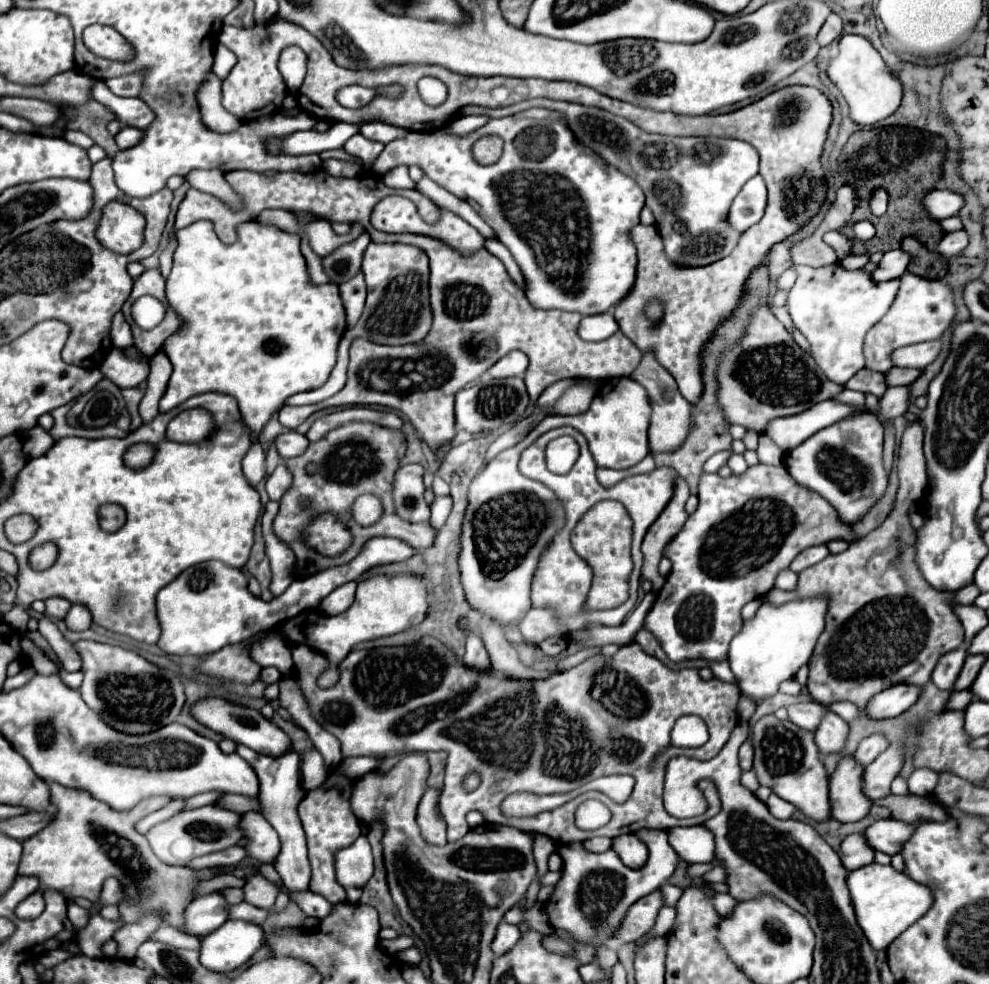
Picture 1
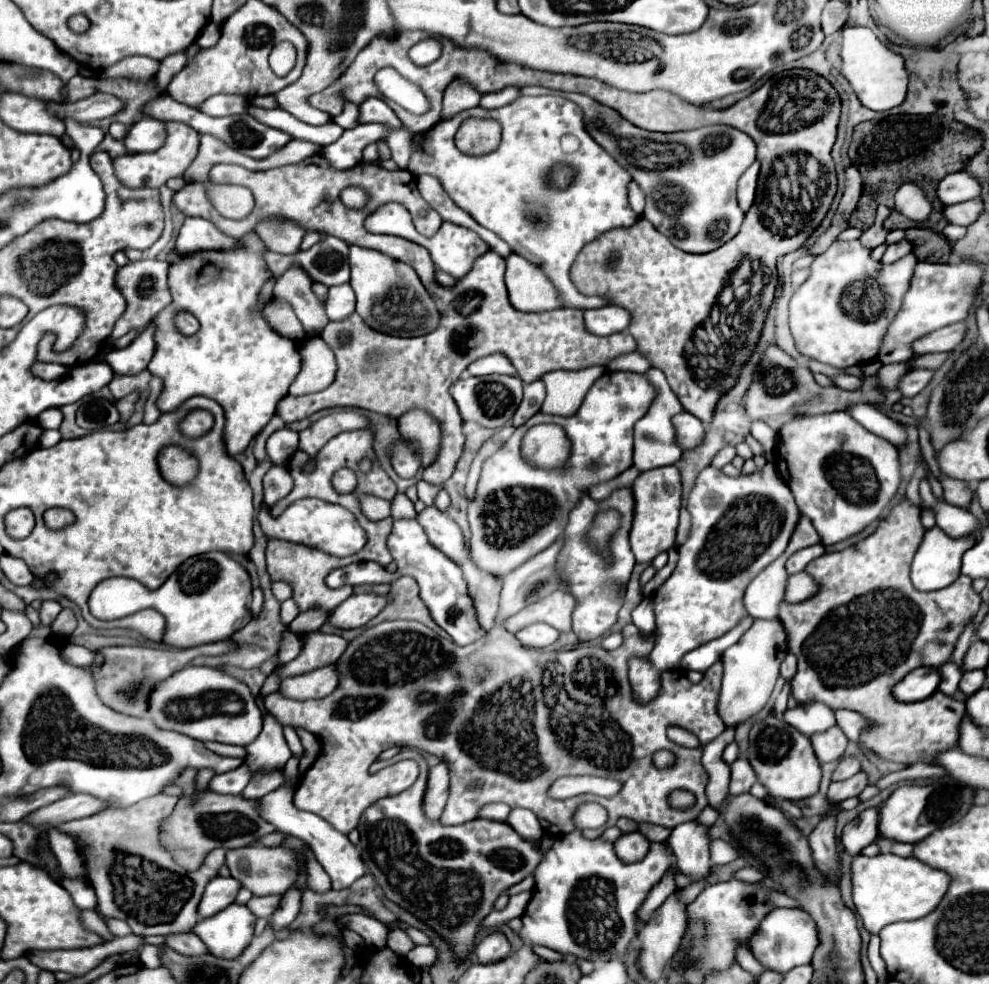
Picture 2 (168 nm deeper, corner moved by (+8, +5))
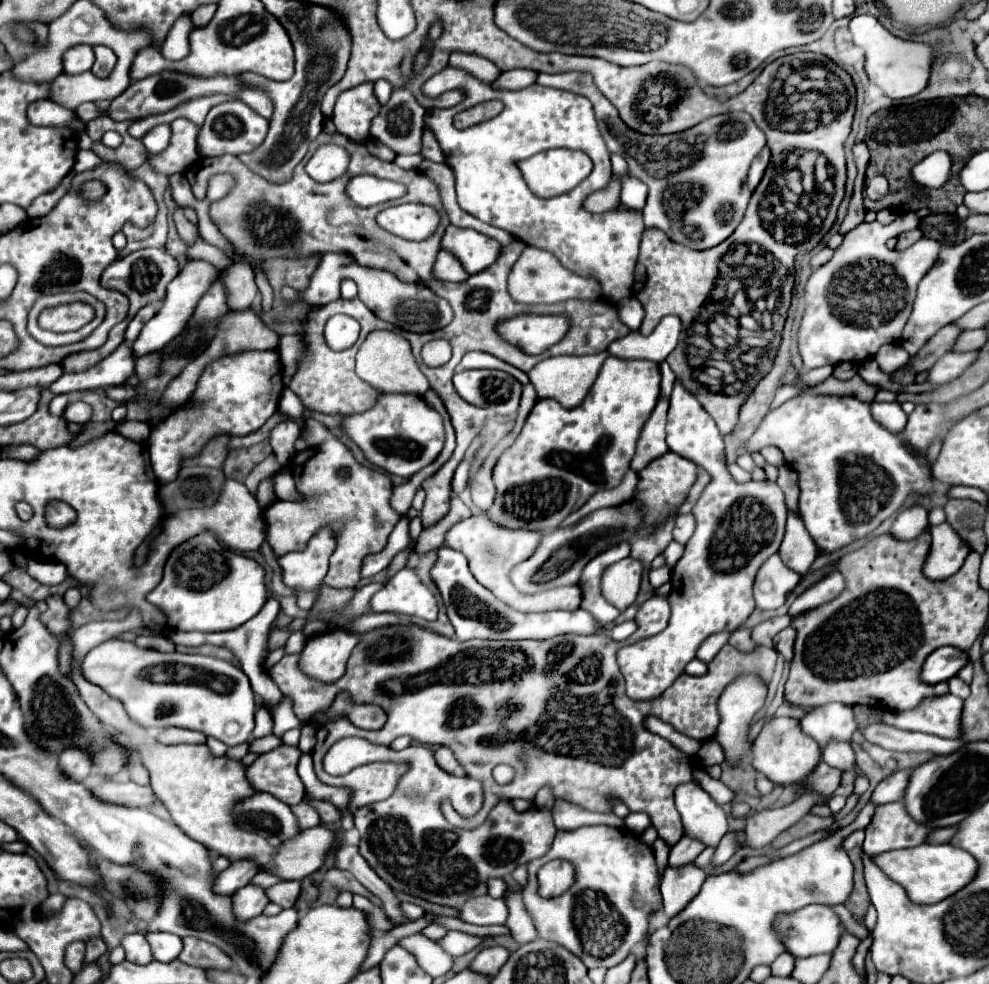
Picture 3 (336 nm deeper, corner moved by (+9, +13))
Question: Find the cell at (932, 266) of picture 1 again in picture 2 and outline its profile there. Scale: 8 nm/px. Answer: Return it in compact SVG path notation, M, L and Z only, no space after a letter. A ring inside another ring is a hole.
M916 227L906 231L906 239L914 245L914 253L918 253L920 261L930 263L946 263L952 251L952 245L942 233L934 233L932 229Z

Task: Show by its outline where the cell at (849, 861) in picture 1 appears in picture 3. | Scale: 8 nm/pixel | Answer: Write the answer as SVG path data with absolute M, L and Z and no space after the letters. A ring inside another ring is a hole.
M895 771L895 773L891 773L887 779L883 779L875 787L875 791L871 795L871 803L887 805L889 801L899 801L903 791L905 791L907 777L909 777L909 771Z

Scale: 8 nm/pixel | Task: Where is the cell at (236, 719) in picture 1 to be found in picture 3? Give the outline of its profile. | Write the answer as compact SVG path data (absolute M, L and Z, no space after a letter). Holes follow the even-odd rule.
M109 639L87 653L83 677L121 699L129 717L141 727L193 729L229 747L249 741L255 729L255 693L249 679L239 667L223 659L177 651L161 653Z

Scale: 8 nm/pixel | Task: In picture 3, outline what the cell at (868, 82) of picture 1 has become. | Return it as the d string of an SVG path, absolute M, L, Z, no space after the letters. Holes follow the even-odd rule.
M855 15L851 17L849 31L853 35L853 43L861 49L865 49L865 73L873 85L883 89L883 93L889 99L905 99L917 95L927 79L929 79L929 67L931 67L931 55L933 49L923 43L915 41L903 41L899 37L893 37L875 17L871 15Z

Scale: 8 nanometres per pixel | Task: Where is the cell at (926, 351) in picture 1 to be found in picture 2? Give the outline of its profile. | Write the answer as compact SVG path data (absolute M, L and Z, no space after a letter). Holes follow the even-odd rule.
M954 323L946 325L914 343L914 353L940 353L940 351L952 351L956 345L960 345L966 337L966 323Z

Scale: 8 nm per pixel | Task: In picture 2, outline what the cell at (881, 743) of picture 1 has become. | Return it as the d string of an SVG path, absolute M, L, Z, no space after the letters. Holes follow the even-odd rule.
M846 757L846 759L842 759L840 763L838 763L838 767L836 767L836 771L832 773L832 781L844 781L844 779L850 779L854 773L858 773L860 771L860 763L856 761L856 759L850 759L850 757Z

